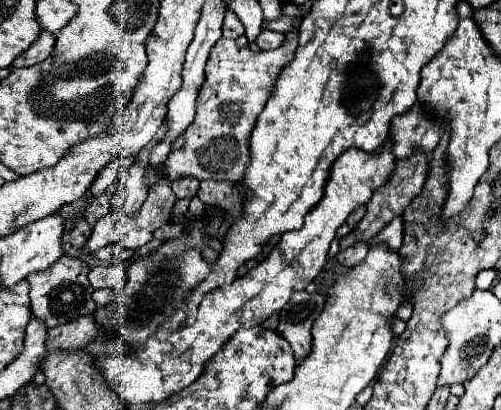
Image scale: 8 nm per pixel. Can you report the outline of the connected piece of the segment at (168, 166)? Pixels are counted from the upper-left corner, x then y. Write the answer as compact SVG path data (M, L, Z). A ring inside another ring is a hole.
M298 29L284 33L288 41L274 51L250 51L238 47L234 39L218 39L206 61L206 81L198 93L196 119L182 135L186 139L182 149L174 149L162 165L164 177L170 181L192 175L196 179L240 181L248 163L248 135L256 125L256 117L264 109L280 69L292 61L298 47Z

